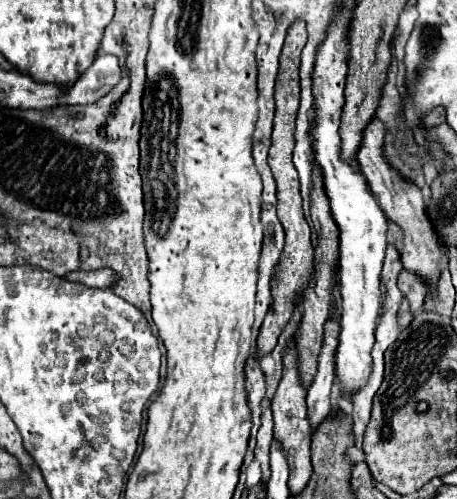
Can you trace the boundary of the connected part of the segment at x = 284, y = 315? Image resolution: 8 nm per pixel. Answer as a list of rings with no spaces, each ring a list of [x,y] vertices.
[[[295,21],[285,37],[285,45],[279,57],[279,73],[275,81],[275,119],[273,119],[273,135],[271,135],[271,147],[269,147],[269,167],[273,171],[275,183],[277,183],[277,217],[285,229],[285,247],[281,253],[281,261],[277,265],[277,273],[271,281],[271,293],[273,293],[273,305],[269,307],[269,313],[263,319],[259,337],[257,337],[257,347],[259,355],[265,357],[273,351],[277,345],[277,339],[291,319],[293,313],[293,303],[297,295],[301,295],[303,287],[307,285],[311,271],[313,271],[313,245],[311,245],[311,229],[305,221],[303,215],[303,205],[301,205],[301,195],[299,195],[299,179],[297,179],[297,169],[291,161],[291,153],[295,147],[293,141],[293,131],[295,131],[295,117],[299,109],[299,55],[305,47],[307,41],[307,29],[305,21]]]

